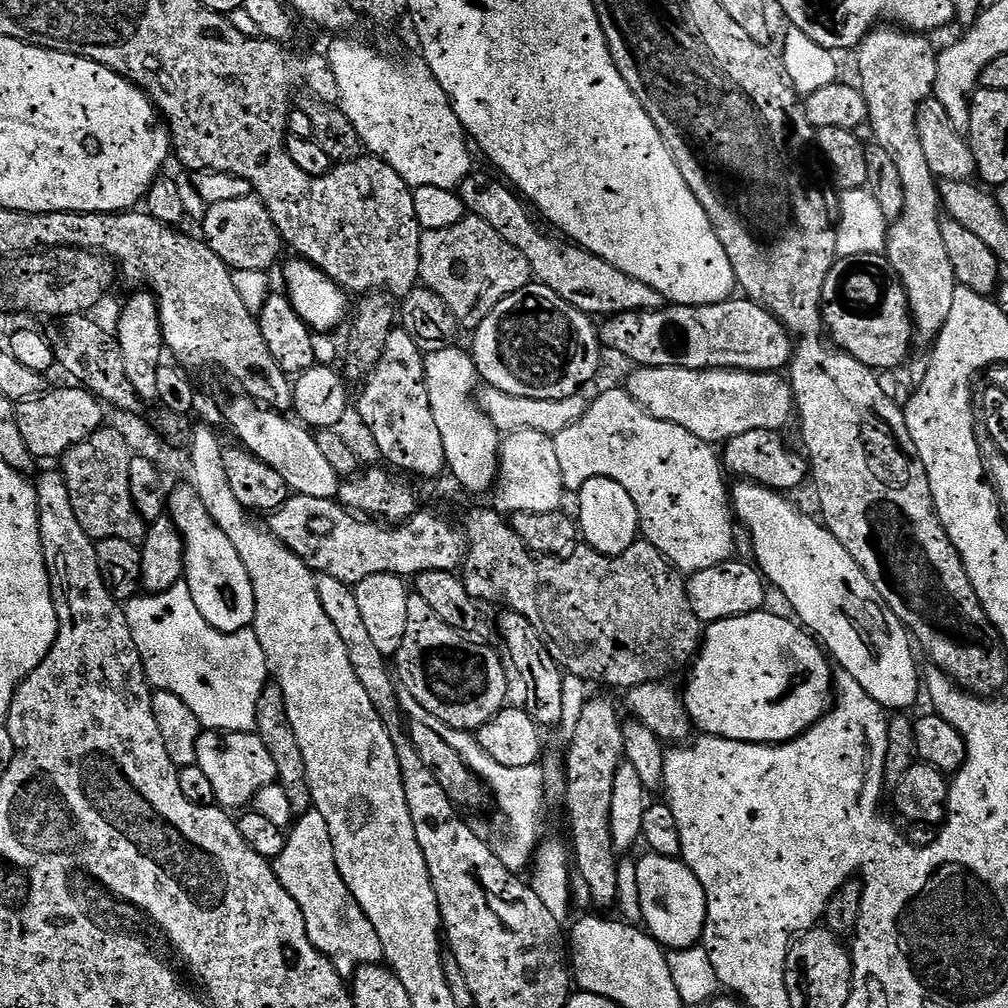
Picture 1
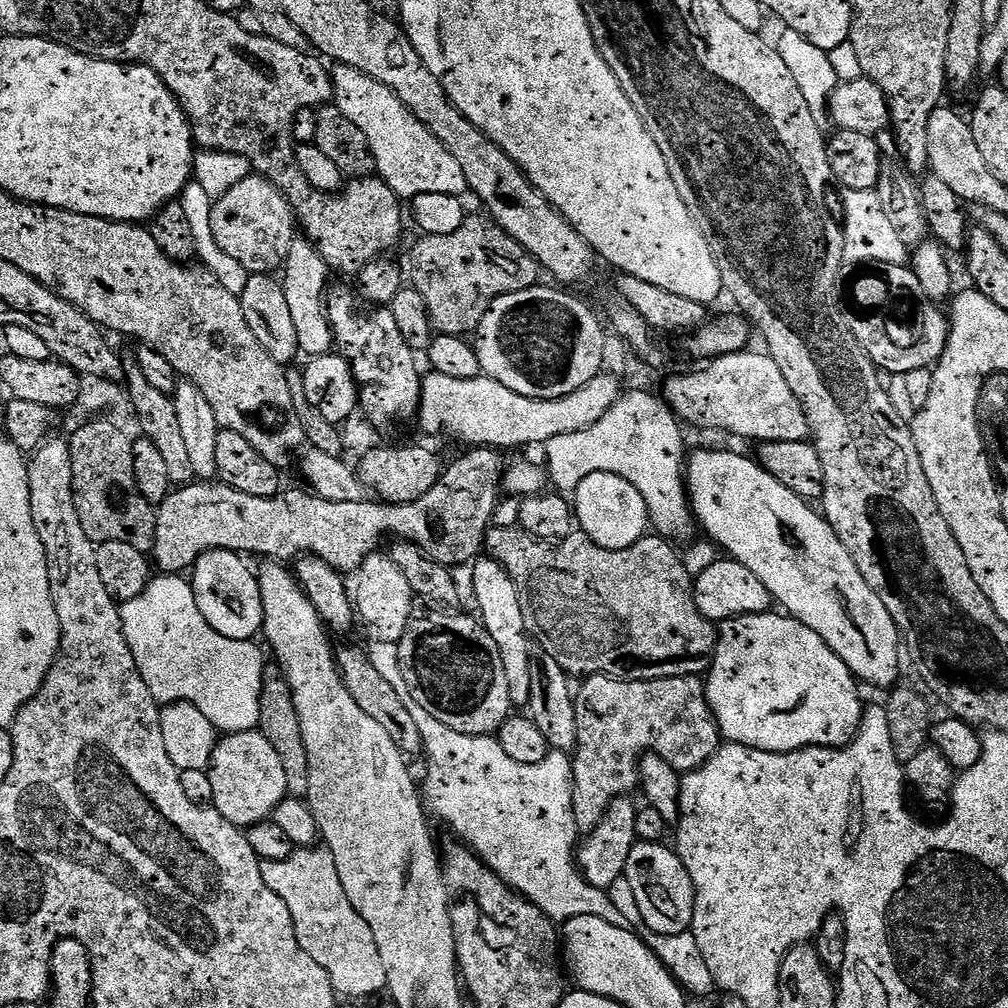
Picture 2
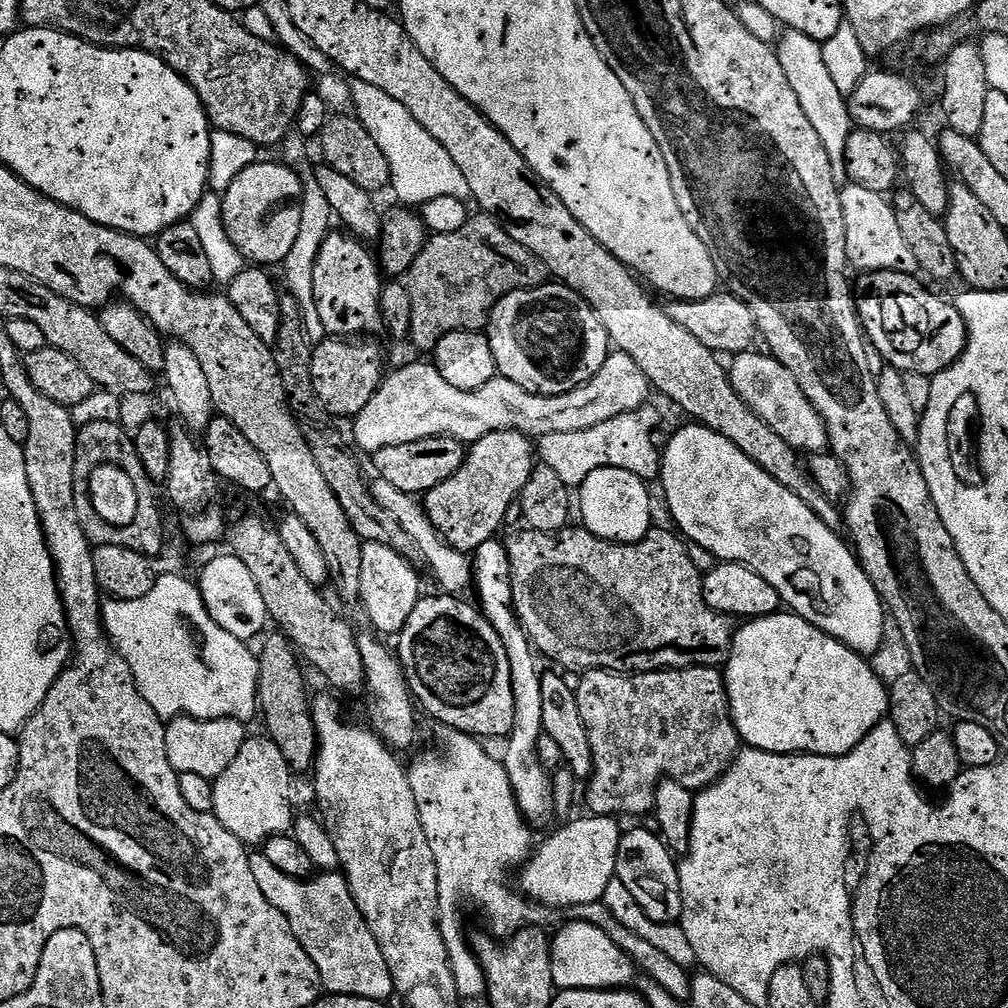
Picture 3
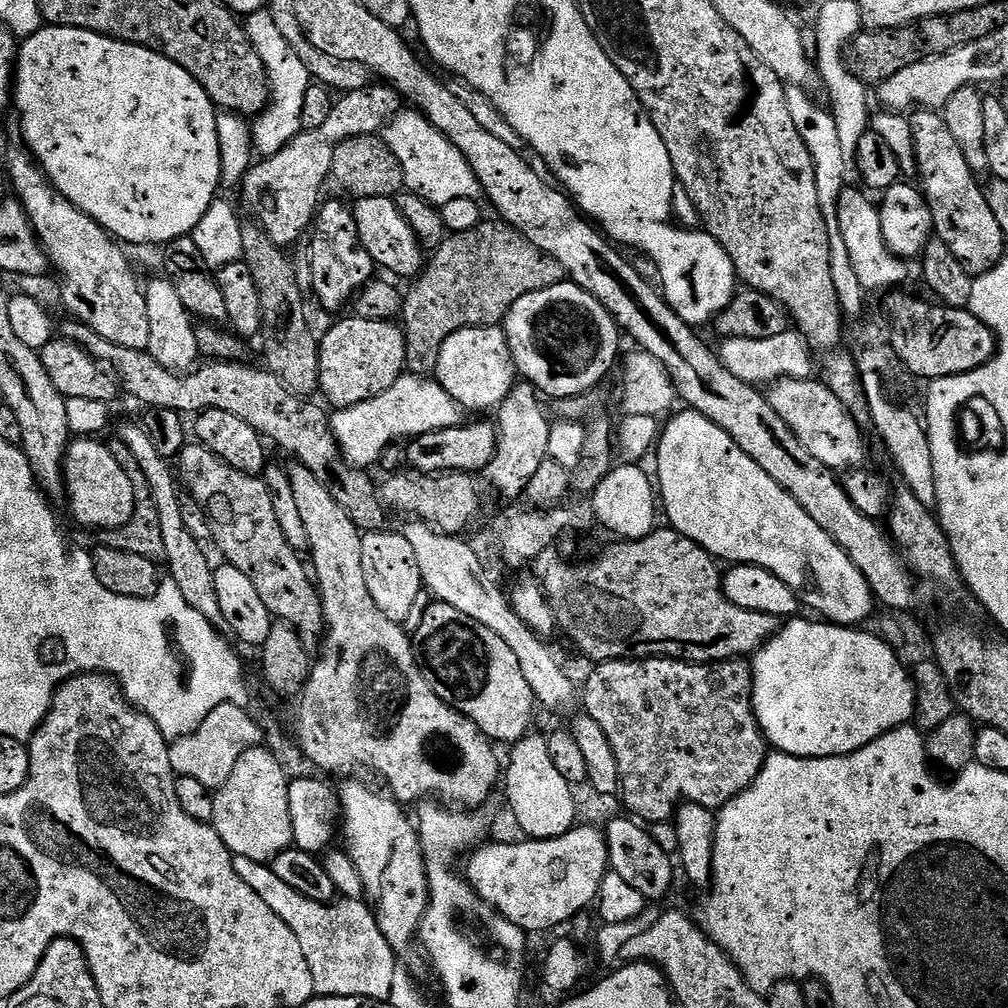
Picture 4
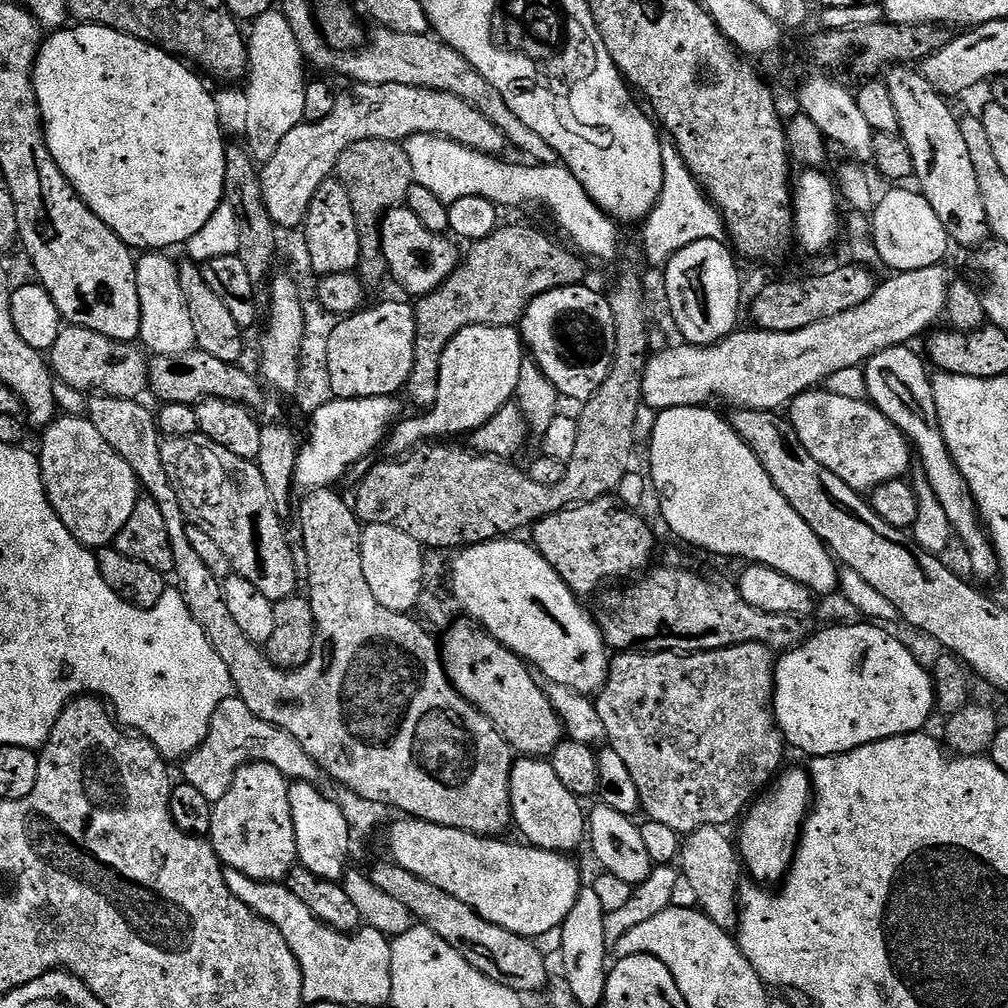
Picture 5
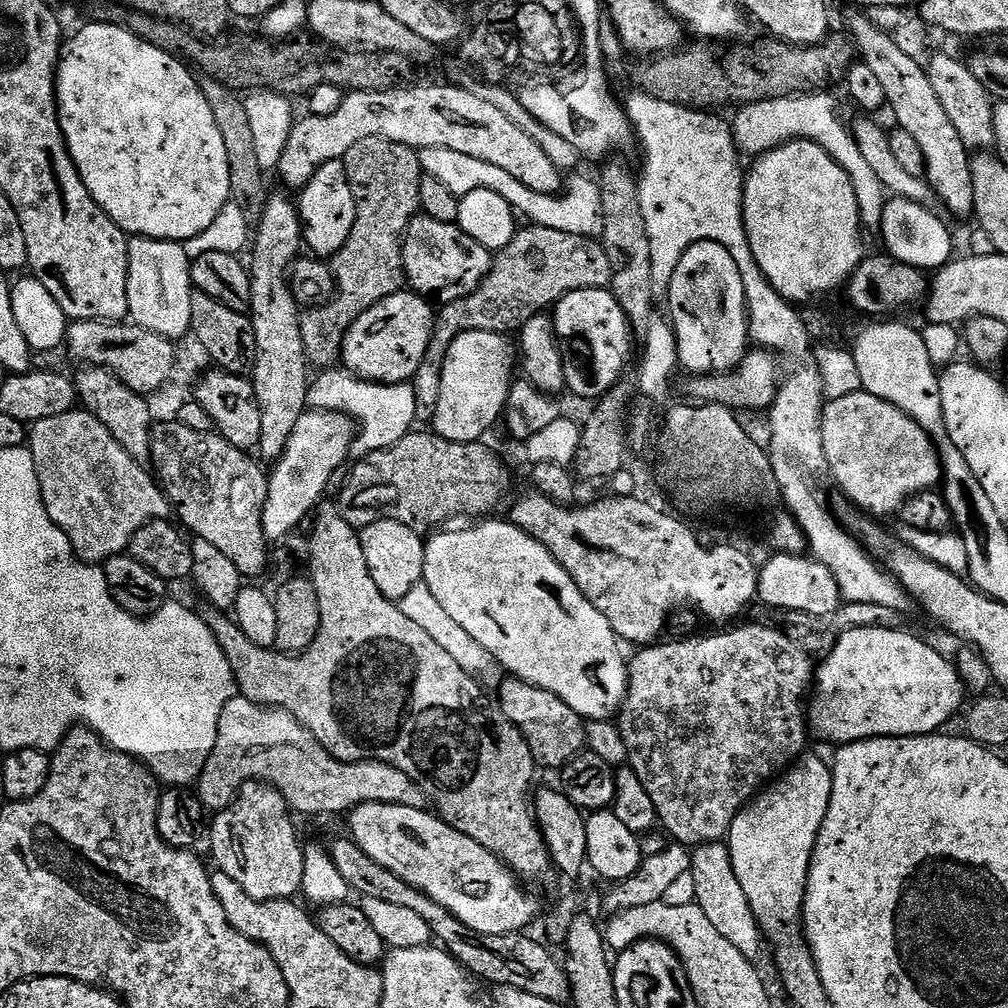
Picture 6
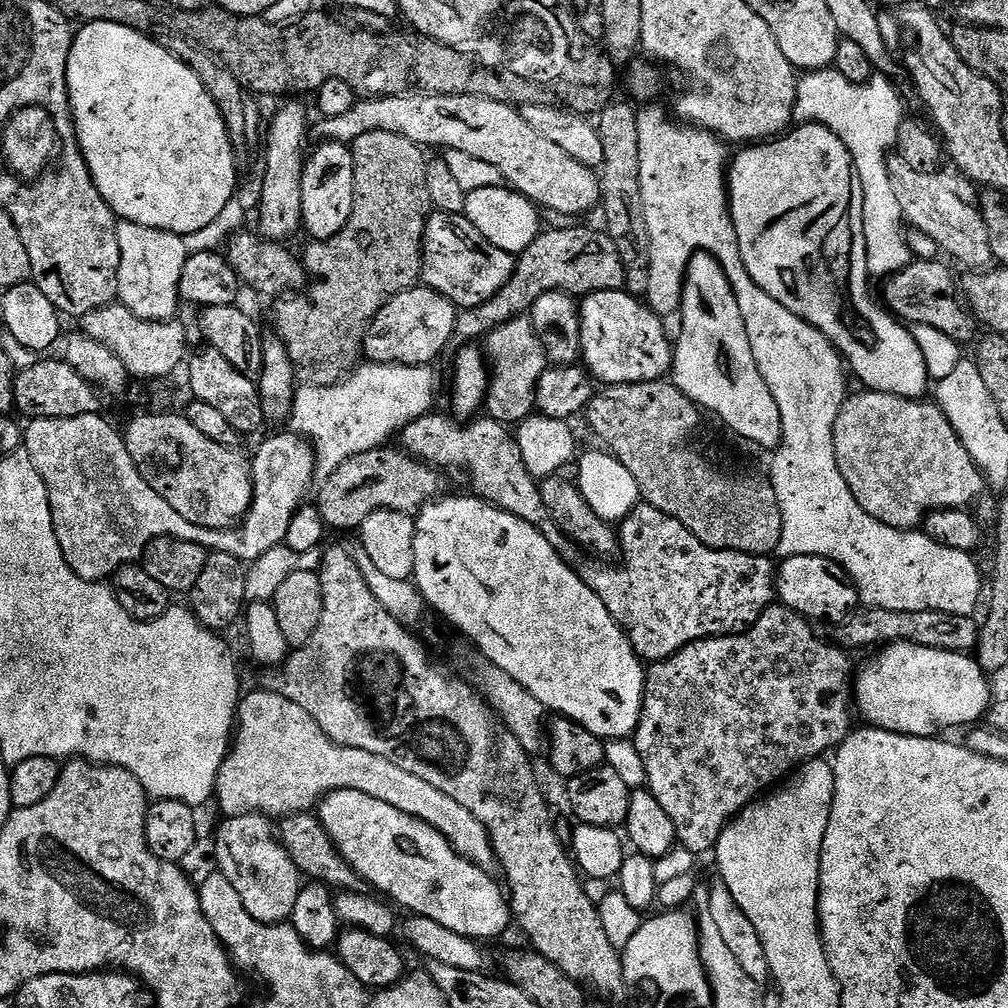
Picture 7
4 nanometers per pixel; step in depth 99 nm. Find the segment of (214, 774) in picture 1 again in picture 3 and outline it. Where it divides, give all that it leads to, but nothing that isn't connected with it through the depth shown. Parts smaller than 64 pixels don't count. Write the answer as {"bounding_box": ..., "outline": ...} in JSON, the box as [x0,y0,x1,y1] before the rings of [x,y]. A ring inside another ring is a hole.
{"bounding_box":[214,739,294,846],"outline":[[[245,739],[234,762],[214,782],[214,814],[218,822],[246,846],[260,846],[271,836],[285,835],[294,823],[292,779],[293,770],[273,740]]]}

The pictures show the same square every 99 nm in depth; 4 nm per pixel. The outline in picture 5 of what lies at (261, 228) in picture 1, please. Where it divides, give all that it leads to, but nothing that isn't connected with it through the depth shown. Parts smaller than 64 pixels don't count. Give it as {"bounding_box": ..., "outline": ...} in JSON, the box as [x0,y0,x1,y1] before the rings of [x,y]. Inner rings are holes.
{"bounding_box":[260,83,506,229],"outline":[[[353,83],[344,93],[341,91],[337,95],[333,113],[328,118],[305,122],[290,130],[290,134],[282,138],[282,146],[278,146],[274,158],[260,168],[262,198],[277,229],[299,229],[303,225],[310,202],[314,202],[314,194],[318,194],[318,186],[335,173],[338,158],[342,158],[344,151],[354,142],[403,142],[414,134],[444,136],[487,156],[496,156],[506,148],[502,130],[498,130],[486,114],[474,110],[470,102],[454,94],[401,84]]]}

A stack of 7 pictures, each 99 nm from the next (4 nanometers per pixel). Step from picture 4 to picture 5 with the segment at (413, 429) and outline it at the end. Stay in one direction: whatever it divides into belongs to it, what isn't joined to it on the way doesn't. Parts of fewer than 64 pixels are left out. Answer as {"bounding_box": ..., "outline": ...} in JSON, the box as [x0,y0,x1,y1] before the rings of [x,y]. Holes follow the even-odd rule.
{"bounding_box":[295,396,401,490],"outline":[[[379,396],[361,400],[333,399],[310,416],[312,429],[303,441],[296,463],[295,487],[303,490],[332,488],[363,456],[379,449],[401,415],[396,396]]]}

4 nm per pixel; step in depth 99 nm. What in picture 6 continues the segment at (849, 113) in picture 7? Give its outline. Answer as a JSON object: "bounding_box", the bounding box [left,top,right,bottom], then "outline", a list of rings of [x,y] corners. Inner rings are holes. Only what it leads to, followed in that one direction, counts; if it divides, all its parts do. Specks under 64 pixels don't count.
{"bounding_box":[730,94,886,229],"outline":[[[805,94],[803,96],[783,96],[777,100],[759,100],[753,104],[744,104],[736,112],[736,117],[731,117],[730,123],[733,134],[733,141],[736,149],[745,157],[755,158],[764,155],[765,152],[772,148],[780,148],[783,144],[789,144],[791,140],[809,140],[818,146],[822,146],[822,150],[826,150],[826,154],[830,154],[830,158],[834,158],[834,162],[838,162],[838,166],[842,166],[842,170],[846,170],[846,174],[850,174],[850,182],[854,182],[854,194],[858,198],[858,206],[860,207],[860,222],[865,229],[879,229],[883,218],[883,210],[886,203],[886,193],[882,182],[878,182],[878,178],[874,174],[866,158],[862,158],[862,150],[858,150],[858,142],[856,137],[852,135],[849,125],[844,125],[844,120],[840,117],[840,112],[836,109],[836,104],[831,100],[828,94]]]}

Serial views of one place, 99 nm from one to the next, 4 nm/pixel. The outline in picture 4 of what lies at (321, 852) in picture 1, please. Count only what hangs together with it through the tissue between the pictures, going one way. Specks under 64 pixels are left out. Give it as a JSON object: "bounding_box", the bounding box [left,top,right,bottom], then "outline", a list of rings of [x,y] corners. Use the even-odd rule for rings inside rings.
{"bounding_box":[233,856,398,1001],"outline":[[[233,856],[234,870],[238,870],[238,878],[294,930],[294,935],[298,937],[298,943],[302,945],[302,954],[306,954],[306,962],[310,962],[310,974],[314,974],[314,990],[316,996],[357,996],[367,1000],[387,1001],[392,994],[394,986],[394,974],[398,971],[397,953],[392,951],[390,942],[382,934],[382,930],[376,921],[376,913],[364,900],[337,899],[330,904],[314,902],[314,898],[305,898],[303,894],[298,894],[298,890],[293,890],[291,886],[286,886],[286,882],[278,879],[278,874],[268,864],[259,864],[250,858]]]}

